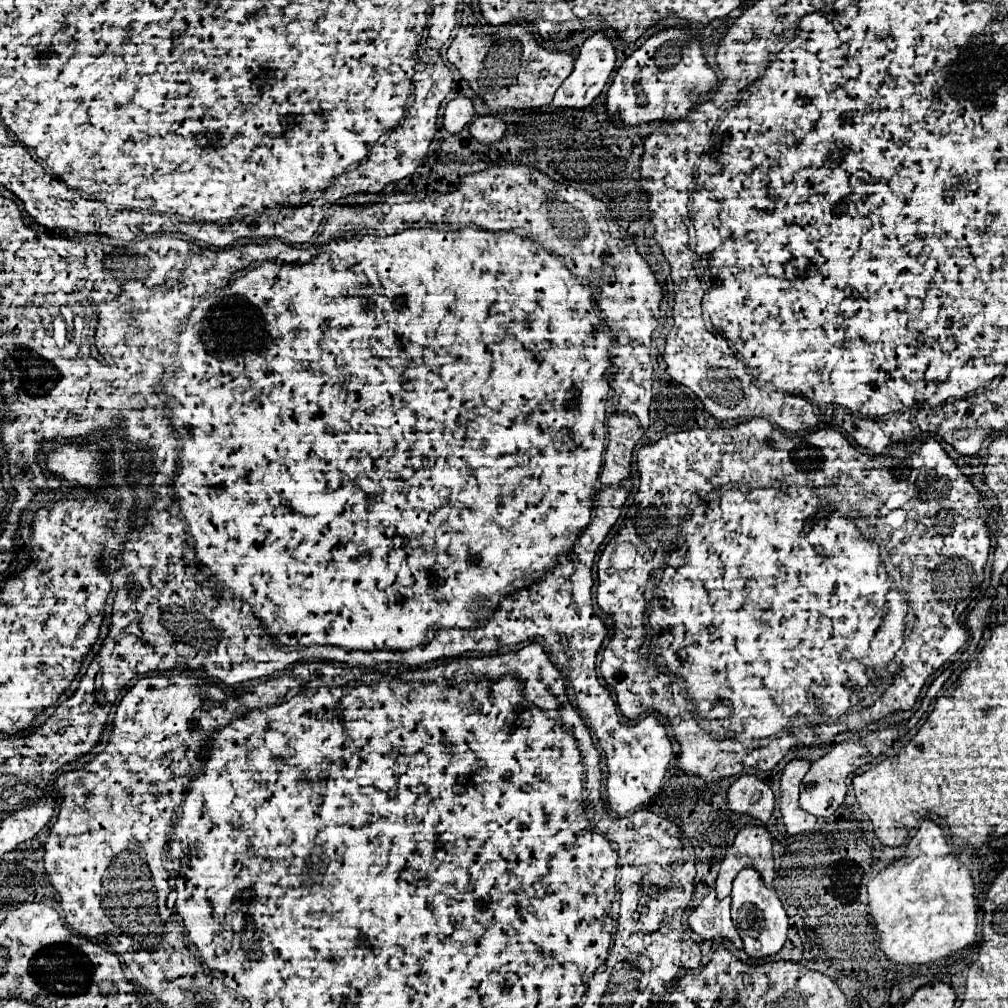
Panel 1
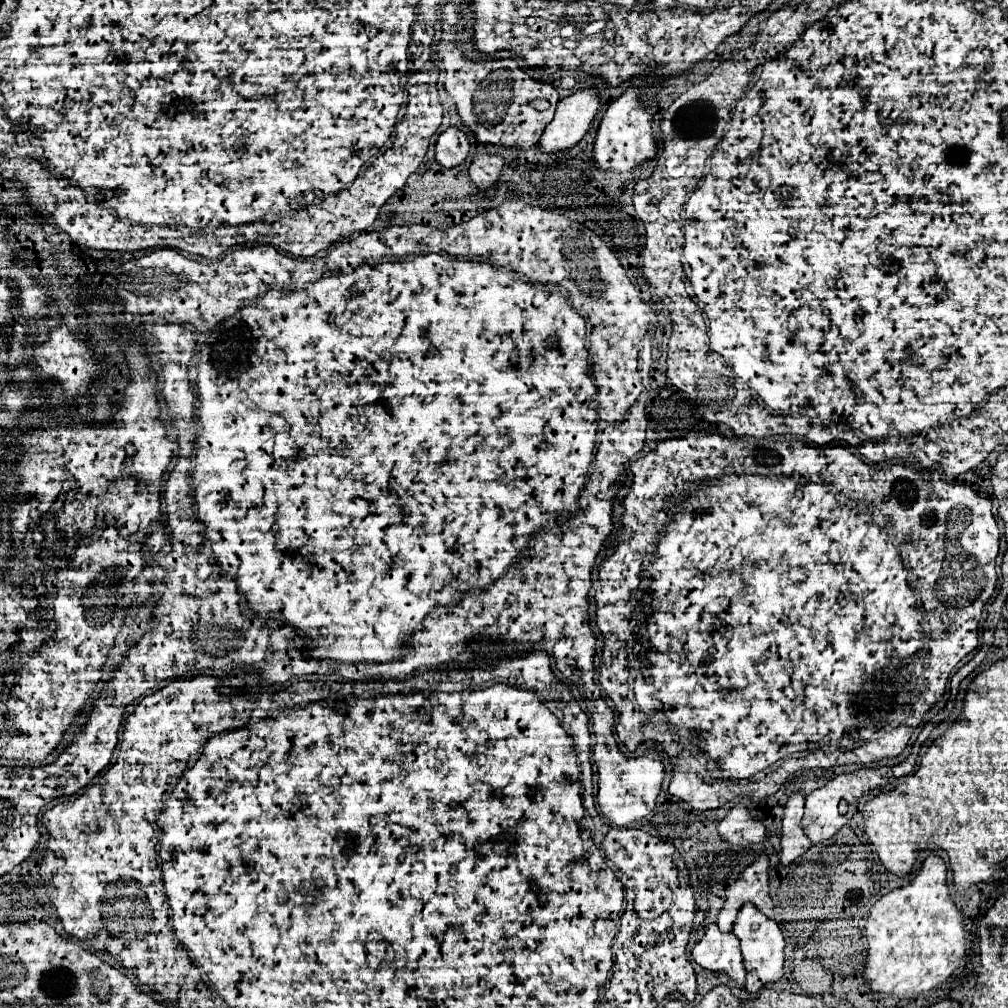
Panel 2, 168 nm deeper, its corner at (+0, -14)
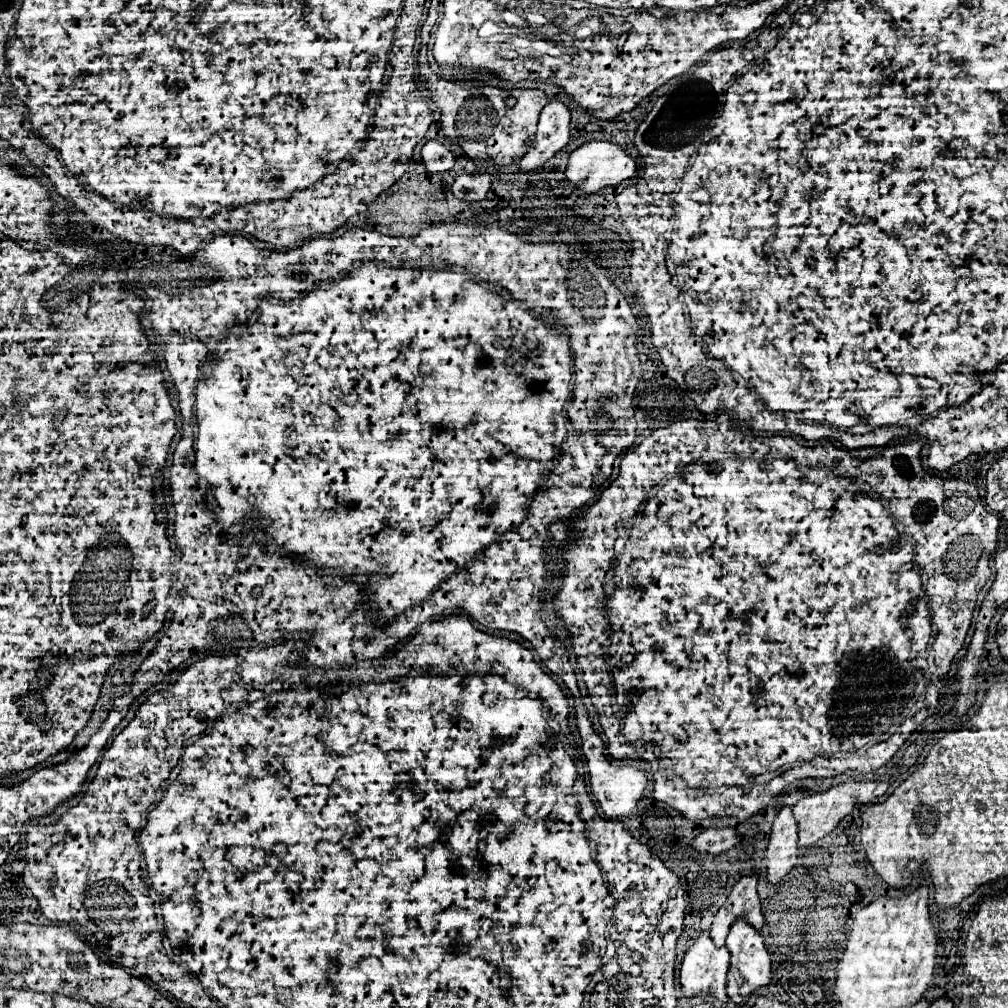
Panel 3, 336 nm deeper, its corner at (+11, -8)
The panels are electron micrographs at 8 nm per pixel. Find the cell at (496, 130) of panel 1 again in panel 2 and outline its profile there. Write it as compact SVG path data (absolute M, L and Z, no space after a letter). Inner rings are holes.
M474 154L472 162L470 162L470 178L472 182L480 188L480 190L488 190L492 188L502 172L504 166L504 158L502 156L494 156L494 154Z

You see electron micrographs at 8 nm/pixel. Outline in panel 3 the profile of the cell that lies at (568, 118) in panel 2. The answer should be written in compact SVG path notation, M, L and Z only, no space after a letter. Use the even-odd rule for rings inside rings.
M559 100L549 102L539 118L539 128L535 134L537 146L527 150L527 154L521 158L519 172L539 170L549 158L563 150L569 142L569 122L571 122L569 108Z

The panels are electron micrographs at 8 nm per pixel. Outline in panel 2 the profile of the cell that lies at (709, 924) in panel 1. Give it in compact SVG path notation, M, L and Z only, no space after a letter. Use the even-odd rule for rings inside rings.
M710 924L704 938L692 948L692 958L702 968L726 972L738 986L744 986L746 970L742 964L740 942L734 932L720 932L716 924Z

